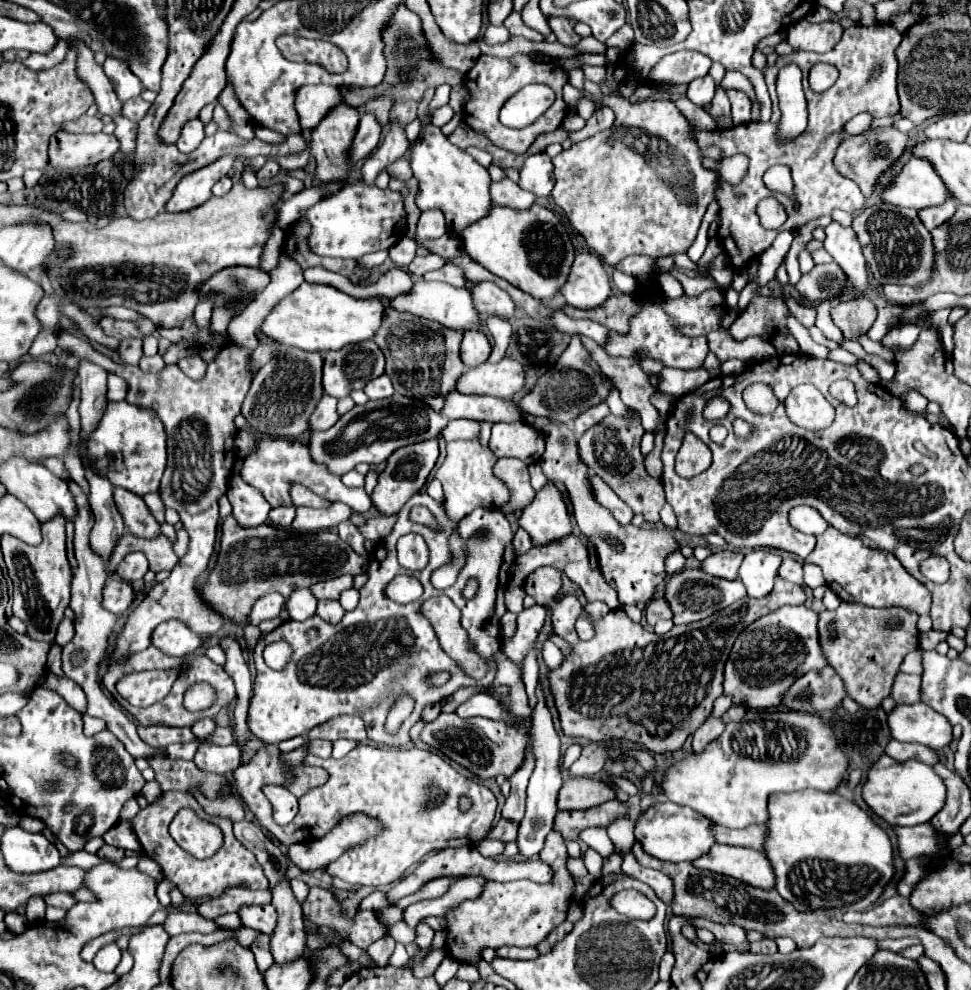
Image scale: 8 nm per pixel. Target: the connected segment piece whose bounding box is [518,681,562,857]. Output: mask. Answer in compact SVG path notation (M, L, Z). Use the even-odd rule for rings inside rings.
M538 681L536 687L536 697L538 703L532 711L532 755L534 755L534 771L530 777L530 785L528 785L528 799L526 799L526 815L520 823L520 835L518 835L518 845L520 845L520 853L524 857L532 857L536 853L542 851L546 835L552 831L552 821L558 813L556 809L556 797L558 791L562 787L562 773L560 773L560 737L554 729L554 721L552 721L552 713L546 707L546 699L544 699L544 691L542 685Z

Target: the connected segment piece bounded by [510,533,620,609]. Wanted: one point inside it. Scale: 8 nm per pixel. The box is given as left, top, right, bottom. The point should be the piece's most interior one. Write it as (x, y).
(570, 556)

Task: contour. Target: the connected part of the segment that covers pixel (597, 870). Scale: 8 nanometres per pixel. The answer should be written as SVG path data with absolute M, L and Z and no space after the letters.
M589 848L583 855L583 861L588 872L598 880L601 877L603 857L592 848Z

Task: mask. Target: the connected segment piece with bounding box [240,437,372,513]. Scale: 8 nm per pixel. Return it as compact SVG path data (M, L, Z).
M262 437L256 439L256 449L252 453L248 453L244 457L244 467L240 471L240 477L246 483L254 483L256 489L260 489L266 497L266 501L272 507L292 507L292 499L290 499L290 487L294 483L300 483L304 487L308 487L310 491L314 491L316 495L328 499L328 501L340 501L350 505L356 513L366 513L372 507L370 497L366 495L364 489L348 489L344 487L344 483L340 481L340 475L334 475L328 471L326 465L320 465L316 461L312 461L310 449L306 443L298 441L298 439L286 439L286 437Z

